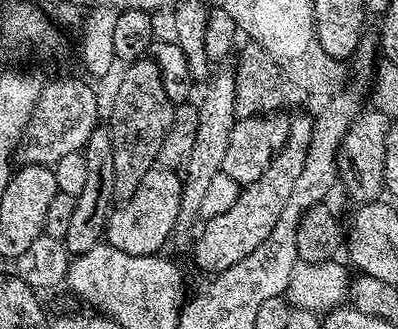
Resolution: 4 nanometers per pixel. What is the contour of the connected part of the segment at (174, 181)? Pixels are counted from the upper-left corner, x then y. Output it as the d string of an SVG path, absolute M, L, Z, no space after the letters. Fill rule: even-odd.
M155 166L148 170L148 174L144 174L144 182L140 182L140 186L136 190L136 194L132 194L132 198L121 201L111 211L106 218L106 229L104 231L105 243L110 244L116 250L124 250L124 254L136 254L137 256L153 256L163 251L166 240L173 237L174 227L176 226L176 218L180 214L180 202L182 201L182 176L173 168L163 168Z

